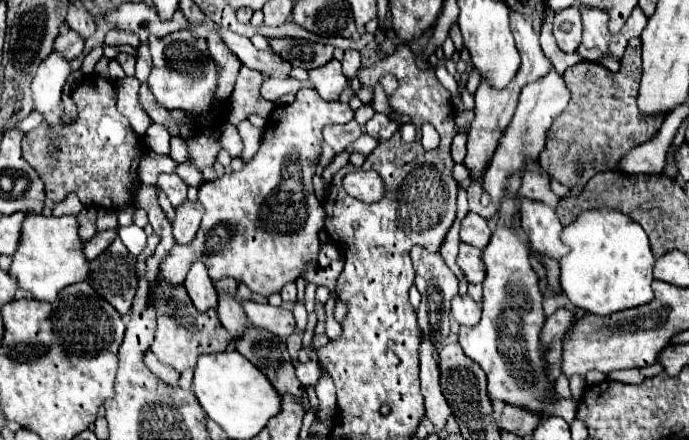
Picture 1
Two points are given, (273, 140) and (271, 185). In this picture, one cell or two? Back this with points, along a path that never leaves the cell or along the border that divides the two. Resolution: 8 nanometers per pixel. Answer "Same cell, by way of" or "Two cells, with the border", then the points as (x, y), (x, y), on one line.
Same cell, by way of (277, 162)

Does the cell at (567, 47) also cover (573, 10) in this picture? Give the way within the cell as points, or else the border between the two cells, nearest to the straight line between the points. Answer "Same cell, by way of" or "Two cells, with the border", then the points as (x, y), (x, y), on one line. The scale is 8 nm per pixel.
Same cell, by way of (577, 28)

